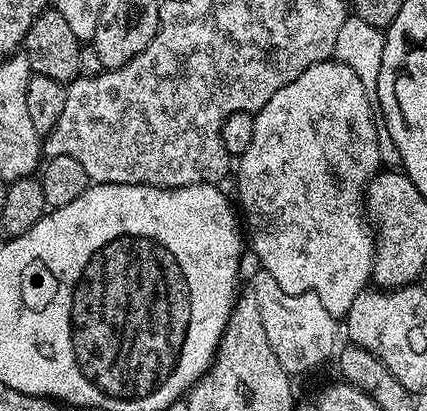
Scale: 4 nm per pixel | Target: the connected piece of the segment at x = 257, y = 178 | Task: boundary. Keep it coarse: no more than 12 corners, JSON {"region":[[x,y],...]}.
{"region":[[335,58],[255,113],[259,267],[347,317],[376,253],[378,120]]}

